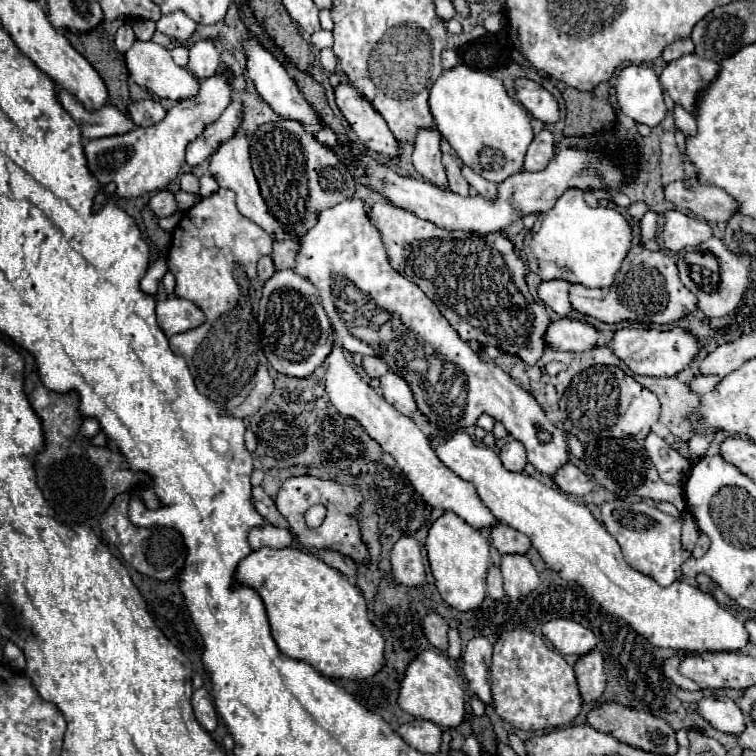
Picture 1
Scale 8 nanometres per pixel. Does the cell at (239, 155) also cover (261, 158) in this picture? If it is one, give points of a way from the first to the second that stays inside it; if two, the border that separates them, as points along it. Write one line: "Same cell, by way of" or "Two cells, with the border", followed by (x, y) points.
Two cells, with the border (249, 135), (250, 159), (254, 175), (258, 180), (260, 193), (268, 206), (269, 212), (280, 222), (284, 235)

